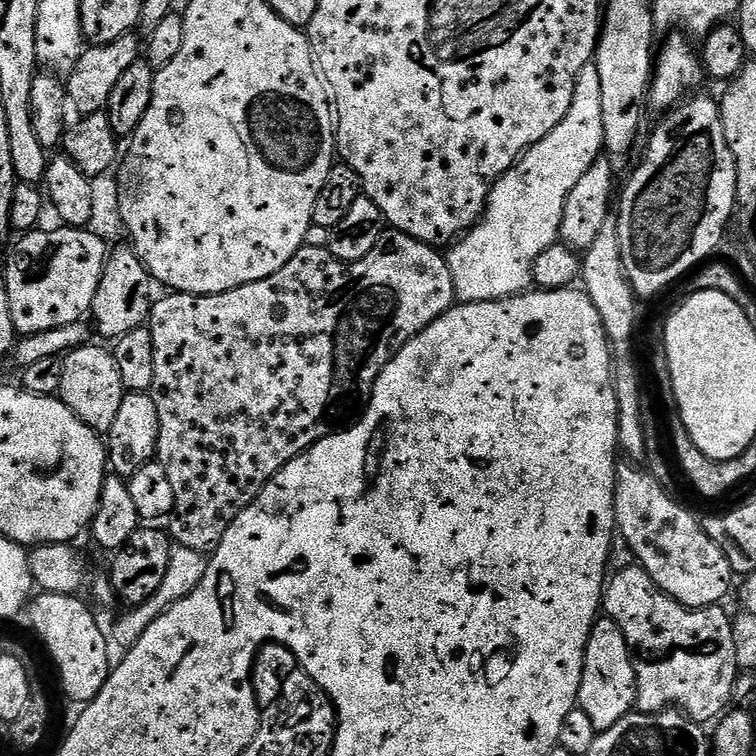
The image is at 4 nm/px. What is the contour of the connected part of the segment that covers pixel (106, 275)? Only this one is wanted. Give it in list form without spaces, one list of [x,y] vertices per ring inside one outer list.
[[[132,246],[126,248],[113,247],[108,254],[108,261],[102,270],[102,282],[98,282],[98,294],[94,294],[94,302],[90,313],[96,319],[96,328],[109,342],[115,342],[121,336],[130,334],[135,328],[145,327],[152,314],[154,303],[154,281],[148,268],[140,261],[140,255]]]

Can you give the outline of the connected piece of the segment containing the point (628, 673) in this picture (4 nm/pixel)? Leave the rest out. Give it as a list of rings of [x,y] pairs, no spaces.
[[[597,619],[590,630],[590,642],[586,642],[586,658],[578,690],[578,707],[590,718],[597,734],[610,730],[610,726],[618,726],[618,722],[636,708],[636,667],[632,658],[626,634],[618,630],[613,620]]]

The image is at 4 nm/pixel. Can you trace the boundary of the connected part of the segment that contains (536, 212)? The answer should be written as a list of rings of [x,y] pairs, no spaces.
[[[595,63],[586,65],[582,70],[582,74],[578,74],[576,79],[576,89],[574,90],[574,102],[570,102],[570,110],[566,114],[566,118],[562,118],[562,122],[558,122],[558,126],[554,126],[554,130],[550,130],[550,134],[546,134],[546,138],[542,138],[542,142],[538,142],[534,147],[529,148],[527,152],[521,156],[520,160],[514,167],[507,172],[501,180],[499,180],[492,192],[488,195],[488,204],[484,208],[484,212],[476,221],[475,228],[471,229],[467,234],[460,237],[447,249],[446,259],[450,266],[450,278],[454,278],[454,290],[456,291],[457,301],[461,304],[473,304],[474,302],[490,302],[491,300],[505,300],[508,296],[519,296],[522,292],[529,291],[530,281],[532,279],[532,267],[534,266],[534,258],[538,258],[538,254],[542,254],[542,250],[546,250],[551,244],[560,240],[560,227],[562,226],[562,210],[566,198],[570,198],[570,190],[574,190],[574,186],[578,186],[578,181],[582,179],[582,174],[586,174],[586,170],[590,170],[590,166],[594,166],[594,162],[601,159],[604,149],[604,131],[602,130],[602,89],[598,82],[598,70]]]

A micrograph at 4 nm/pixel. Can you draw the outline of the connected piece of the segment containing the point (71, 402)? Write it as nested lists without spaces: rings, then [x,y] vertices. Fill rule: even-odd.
[[[89,342],[82,348],[73,348],[63,357],[62,386],[58,398],[86,426],[93,428],[95,432],[107,434],[110,426],[114,426],[114,418],[118,409],[122,407],[122,398],[126,395],[126,389],[122,382],[122,370],[118,370],[118,362],[111,351],[104,348],[95,348],[95,343]]]

